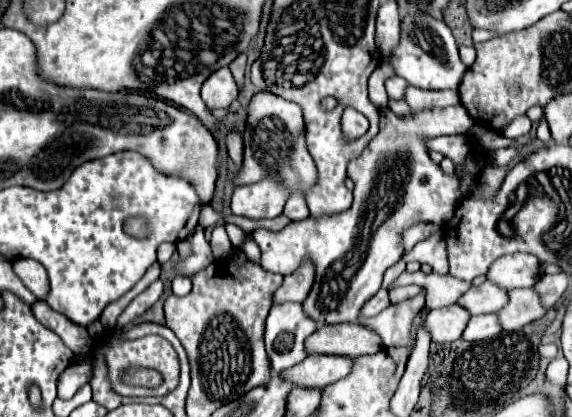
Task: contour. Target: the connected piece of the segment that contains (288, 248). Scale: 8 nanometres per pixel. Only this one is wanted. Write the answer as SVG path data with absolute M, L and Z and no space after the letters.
M462 105L444 107L444 109L426 109L412 111L412 117L398 117L390 109L380 111L380 133L368 143L368 149L356 159L348 163L348 177L354 181L354 203L344 213L334 213L332 217L306 217L302 221L292 221L282 231L256 229L252 233L254 241L260 247L260 267L270 273L288 275L296 271L302 259L310 257L316 265L316 281L312 285L310 295L304 301L304 311L318 325L334 325L334 323L352 323L360 315L362 305L380 289L384 271L400 261L404 247L400 245L402 231L412 227L414 223L446 223L456 205L462 201L460 191L460 173L446 175L438 163L434 163L428 155L426 139L440 135L456 135L466 133L474 125L472 117Z

